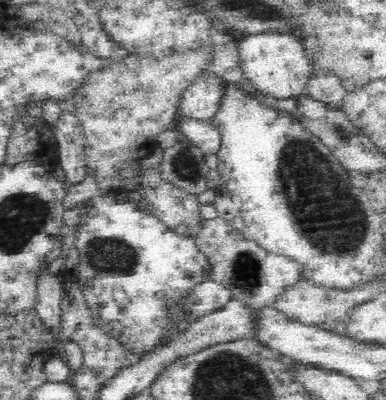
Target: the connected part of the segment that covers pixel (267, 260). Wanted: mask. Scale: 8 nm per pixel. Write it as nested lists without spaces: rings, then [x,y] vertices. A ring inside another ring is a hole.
[[[207,212],[200,223],[198,234],[193,236],[200,252],[208,257],[211,266],[209,280],[226,285],[232,291],[232,298],[246,301],[253,307],[262,309],[274,306],[276,297],[285,286],[299,279],[301,266],[287,256],[270,253],[242,233],[222,217]]]

